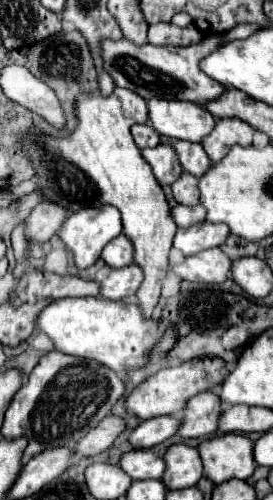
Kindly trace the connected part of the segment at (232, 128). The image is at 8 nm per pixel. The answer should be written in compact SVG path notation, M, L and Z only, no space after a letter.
M221 118L215 122L215 128L209 136L203 138L203 148L213 162L225 158L233 144L249 146L253 138L253 128L239 118Z

